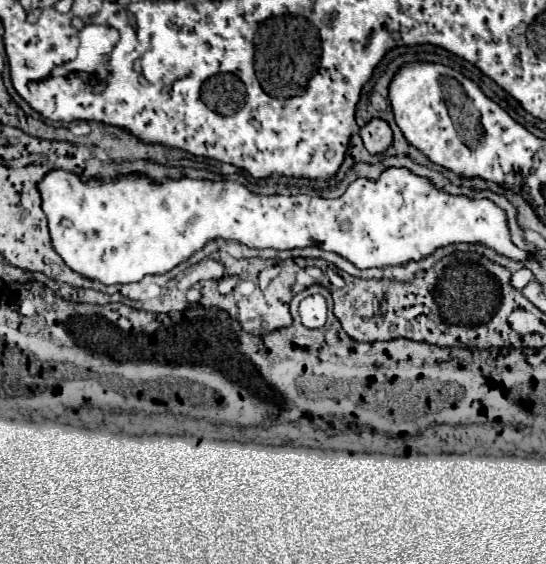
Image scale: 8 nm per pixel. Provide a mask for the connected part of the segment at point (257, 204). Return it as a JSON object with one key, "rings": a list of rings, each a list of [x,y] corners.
{"rings":[[[388,168],[378,182],[370,182],[370,180],[356,180],[354,184],[348,186],[348,190],[344,192],[342,198],[336,200],[324,200],[324,198],[316,198],[316,196],[258,196],[248,192],[242,184],[236,182],[210,182],[210,180],[192,180],[192,178],[182,178],[178,182],[170,180],[164,184],[156,184],[146,176],[126,176],[120,180],[112,180],[112,178],[102,178],[102,180],[90,180],[90,182],[82,182],[76,174],[72,172],[64,172],[64,170],[52,170],[42,184],[38,186],[40,194],[42,194],[42,208],[46,212],[48,218],[48,226],[50,226],[50,234],[52,234],[52,244],[54,250],[64,258],[64,262],[78,274],[84,274],[86,278],[92,280],[100,280],[104,284],[132,284],[132,282],[140,282],[146,274],[164,274],[168,270],[172,270],[174,266],[178,266],[180,262],[188,260],[194,252],[198,252],[208,240],[212,238],[226,238],[226,240],[238,240],[250,248],[278,248],[278,250],[290,250],[290,248],[304,248],[310,244],[318,244],[324,250],[336,252],[340,256],[344,256],[346,260],[350,260],[354,266],[358,268],[380,268],[380,266],[390,266],[390,264],[404,264],[408,260],[420,260],[428,254],[432,254],[436,248],[446,246],[446,244],[454,244],[454,242],[480,242],[486,244],[490,248],[494,248],[496,252],[512,258],[512,260],[526,260],[528,254],[522,252],[520,248],[516,248],[510,240],[508,234],[508,226],[506,226],[506,216],[504,212],[492,204],[490,200],[470,200],[470,198],[462,198],[462,196],[450,196],[446,192],[436,190],[426,178],[414,176],[410,170],[406,168]]]}

